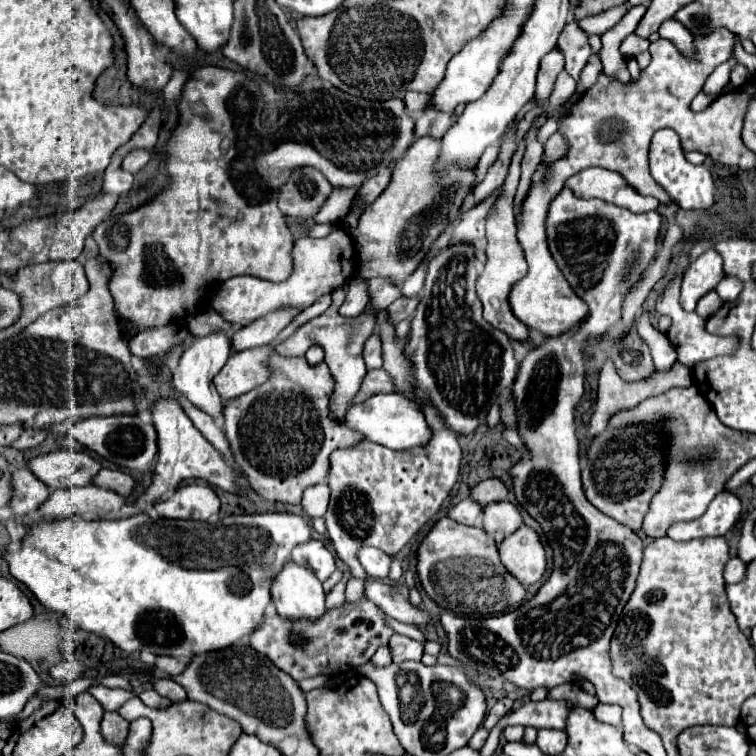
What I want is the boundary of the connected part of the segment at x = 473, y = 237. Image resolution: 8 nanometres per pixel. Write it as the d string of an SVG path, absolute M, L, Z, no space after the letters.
M496 188L486 200L468 206L462 212L462 218L460 218L460 222L456 226L456 232L454 232L454 244L458 244L458 242L476 244L480 238L484 238L486 218L490 214L490 210L494 208L494 202L498 200L500 194L502 194L502 188Z

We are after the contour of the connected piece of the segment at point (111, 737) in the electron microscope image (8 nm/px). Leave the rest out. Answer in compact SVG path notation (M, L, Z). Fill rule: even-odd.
M104 712L102 736L110 744L118 746L122 740L126 740L126 730L128 730L128 722L118 712Z

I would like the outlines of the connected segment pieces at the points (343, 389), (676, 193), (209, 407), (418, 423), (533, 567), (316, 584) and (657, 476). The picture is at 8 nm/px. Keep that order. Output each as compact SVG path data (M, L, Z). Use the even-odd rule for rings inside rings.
M336 288L332 292L330 308L322 316L310 320L302 328L298 328L298 332L294 336L290 336L282 344L278 344L276 352L282 354L282 356L304 356L304 352L312 344L322 346L322 350L326 354L326 364L328 364L328 368L330 368L330 372L334 374L334 380L336 380L336 388L334 388L332 402L330 402L330 412L336 420L342 420L342 416L346 414L348 402L354 398L354 394L358 392L358 388L360 388L360 384L366 376L366 364L362 360L362 348L364 348L364 342L374 334L374 316L370 316L370 312L364 310L362 316L342 318L342 322L340 322L340 314L338 314L340 304L338 304L338 300L340 300L340 288Z
M658 130L650 144L650 172L654 180L680 204L684 210L708 208L715 201L716 182L712 172L704 165L690 164L684 158L680 138L674 130Z
M224 332L210 334L210 336L204 336L204 338L196 338L192 342L192 346L182 352L180 364L174 370L174 378L172 378L172 384L174 384L176 392L180 392L186 400L190 400L190 404L194 404L196 408L200 408L208 416L212 416L218 426L222 426L222 422L224 422L224 416L222 416L224 404L222 404L222 398L216 392L214 384L212 384L212 378L222 370L222 366L226 364L230 352L232 352L230 338Z
M378 394L370 400L352 406L346 414L348 426L362 432L368 440L388 446L392 450L410 450L416 446L426 446L432 438L432 428L426 424L424 412L418 402L402 394Z
M522 526L500 544L500 558L508 572L526 586L542 580L548 566L542 536L528 526Z
M290 560L270 584L270 596L278 614L286 618L306 618L316 622L324 612L322 582L308 566Z
M634 424L616 430L604 430L592 438L586 448L588 466L582 468L582 484L588 502L606 516L638 532L650 508L652 496L664 482L668 442L670 434L664 424Z

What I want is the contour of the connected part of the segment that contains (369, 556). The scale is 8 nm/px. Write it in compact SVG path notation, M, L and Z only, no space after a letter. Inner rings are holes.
M360 548L358 550L358 562L364 566L364 570L374 576L374 578L388 578L388 566L390 566L390 556L384 554L378 548Z

